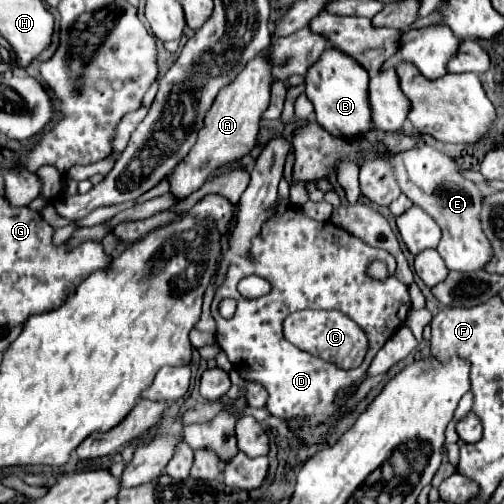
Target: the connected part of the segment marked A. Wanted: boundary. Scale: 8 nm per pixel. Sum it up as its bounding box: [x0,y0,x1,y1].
[169,53,273,201]

